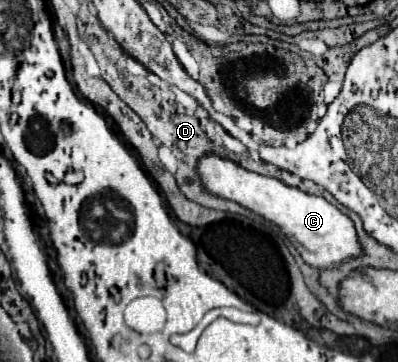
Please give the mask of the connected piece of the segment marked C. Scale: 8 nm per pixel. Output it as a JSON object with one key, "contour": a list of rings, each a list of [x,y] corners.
{"contour":[[[217,154],[201,156],[197,160],[195,170],[201,178],[205,192],[225,200],[233,200],[249,208],[251,212],[279,226],[285,236],[295,238],[303,248],[307,248],[311,252],[311,254],[303,254],[303,260],[307,264],[315,268],[331,268],[351,256],[361,254],[361,246],[359,246],[357,232],[353,228],[351,218],[347,218],[339,208],[335,208],[323,196],[313,196],[313,194],[301,192],[299,188],[287,186],[277,178],[245,170],[241,164],[221,158]]]}

